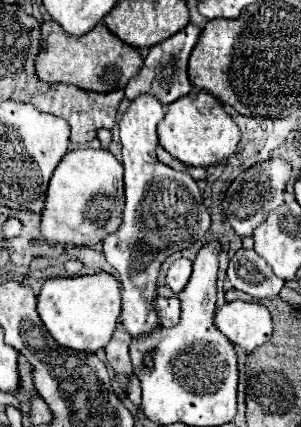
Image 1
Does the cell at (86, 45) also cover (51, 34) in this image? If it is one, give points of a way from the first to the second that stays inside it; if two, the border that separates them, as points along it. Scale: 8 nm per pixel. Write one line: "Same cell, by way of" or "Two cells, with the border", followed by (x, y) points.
Same cell, by way of (69, 47)

